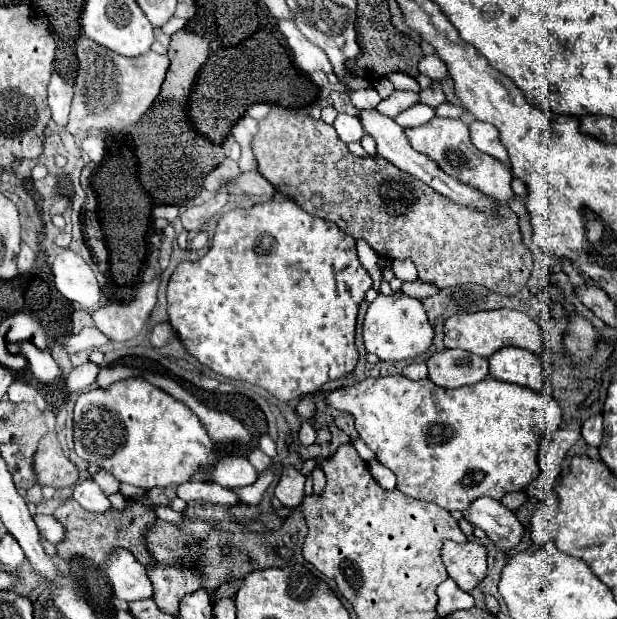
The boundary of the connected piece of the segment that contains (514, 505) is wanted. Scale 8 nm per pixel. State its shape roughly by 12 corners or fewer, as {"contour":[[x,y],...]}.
{"contour":[[512,492],[502,502],[510,510],[518,510],[526,492]]}

